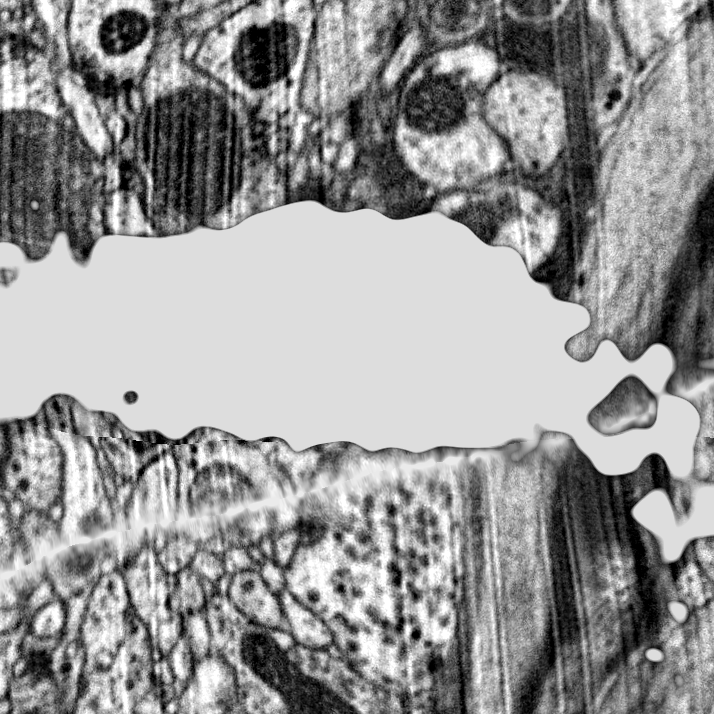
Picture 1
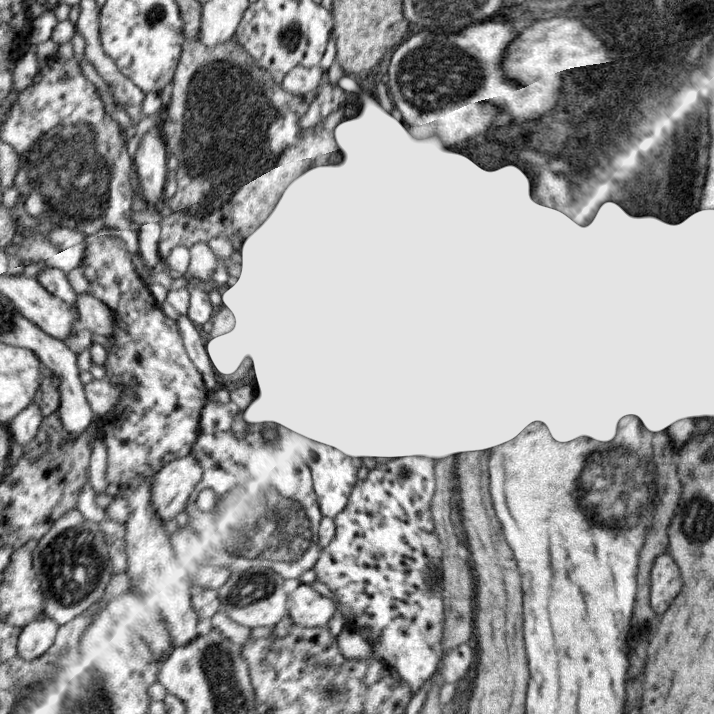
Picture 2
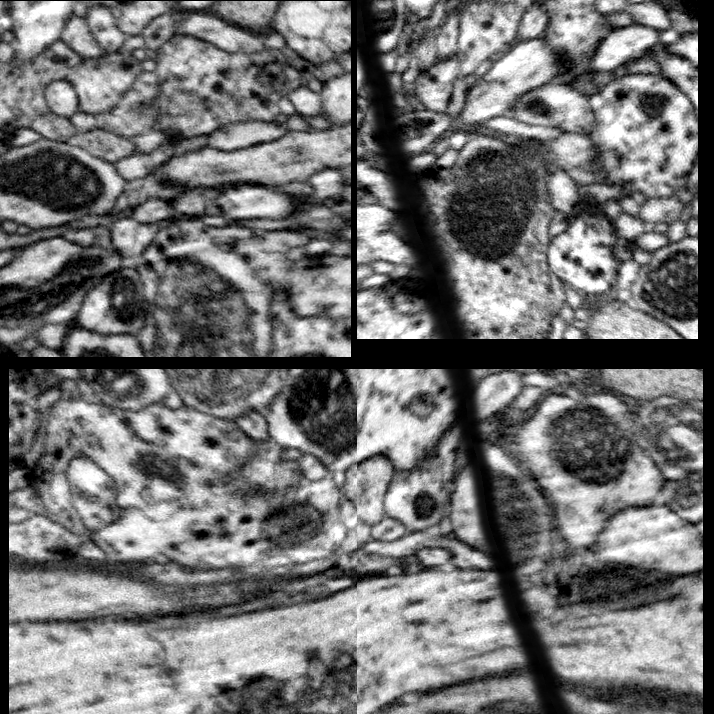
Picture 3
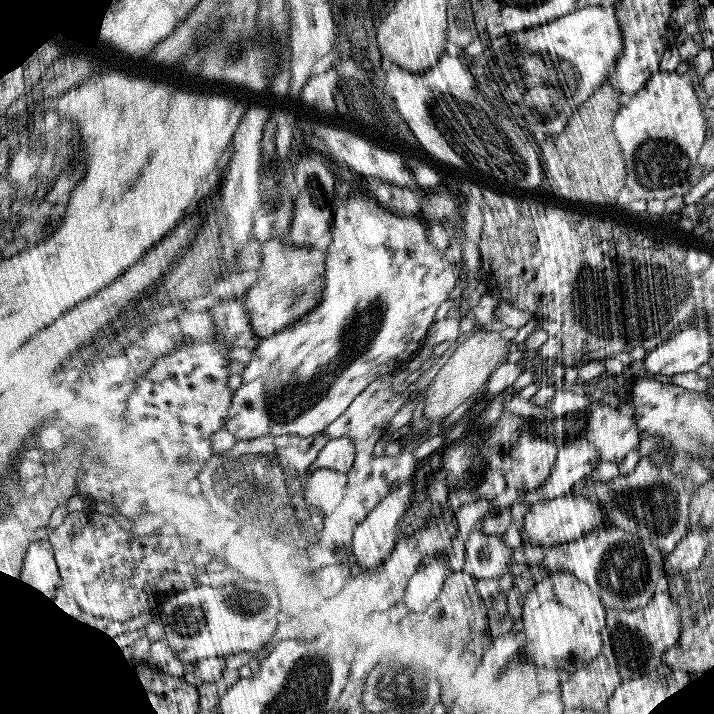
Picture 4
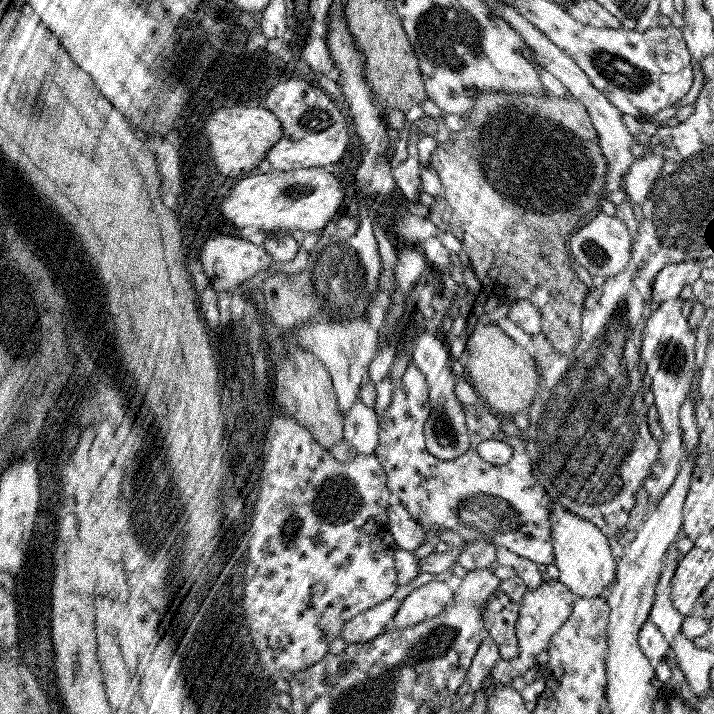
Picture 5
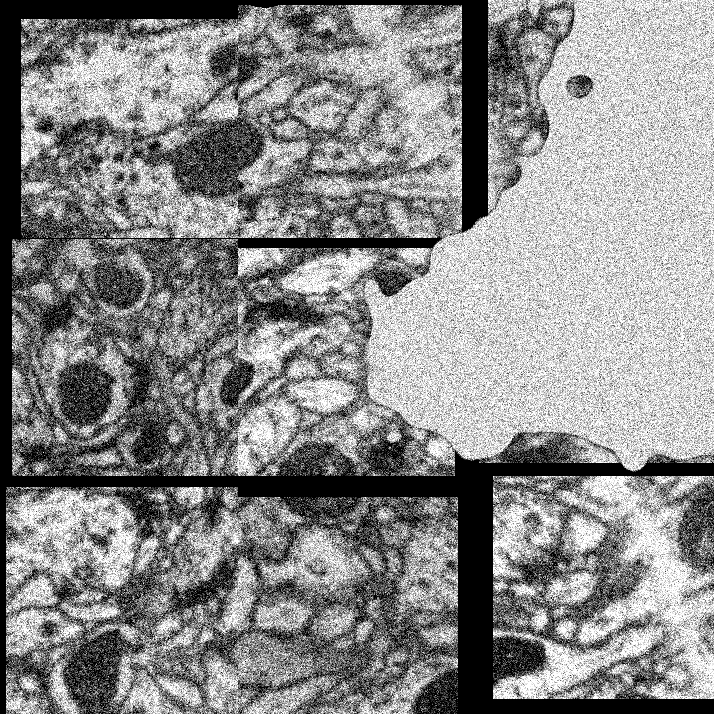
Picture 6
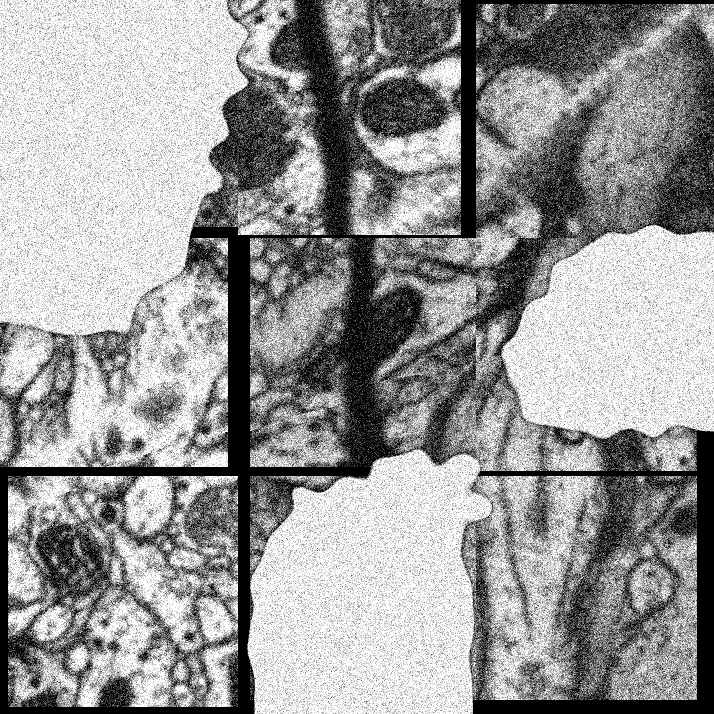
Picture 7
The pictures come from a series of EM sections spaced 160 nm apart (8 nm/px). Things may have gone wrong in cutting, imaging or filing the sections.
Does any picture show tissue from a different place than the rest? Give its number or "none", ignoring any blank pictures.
6

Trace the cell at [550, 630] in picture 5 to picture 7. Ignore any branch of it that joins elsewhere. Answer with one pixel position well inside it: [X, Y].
[169, 594]

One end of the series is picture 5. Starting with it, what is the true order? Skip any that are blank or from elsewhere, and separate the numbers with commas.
5, 1, 7, 2, 4, 3

